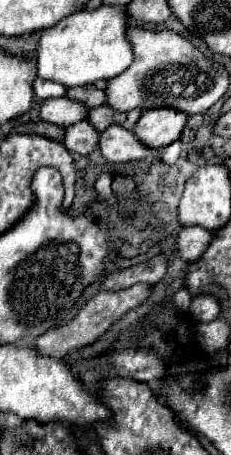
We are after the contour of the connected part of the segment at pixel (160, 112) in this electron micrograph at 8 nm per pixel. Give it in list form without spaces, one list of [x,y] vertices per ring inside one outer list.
[[[170,107],[148,109],[138,119],[134,133],[136,137],[140,137],[144,145],[162,149],[180,137],[186,121],[188,115],[180,113],[178,109],[170,109]]]

